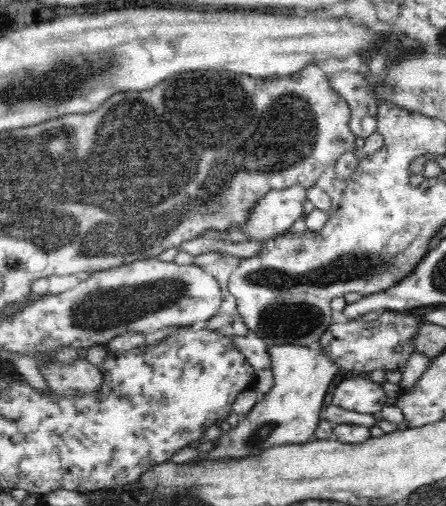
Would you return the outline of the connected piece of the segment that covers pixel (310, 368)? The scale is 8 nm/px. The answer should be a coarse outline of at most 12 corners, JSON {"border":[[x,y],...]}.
{"border":[[319,347],[268,348],[274,386],[197,460],[314,440],[339,366]]}

